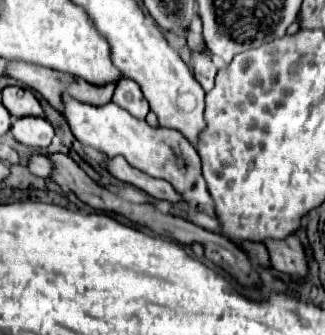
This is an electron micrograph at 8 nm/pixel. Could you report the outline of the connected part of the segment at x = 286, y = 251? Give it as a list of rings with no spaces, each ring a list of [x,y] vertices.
[[[294,234],[286,236],[284,240],[264,240],[264,246],[276,270],[286,272],[292,278],[302,278],[306,274],[304,246],[300,244],[300,240]]]

